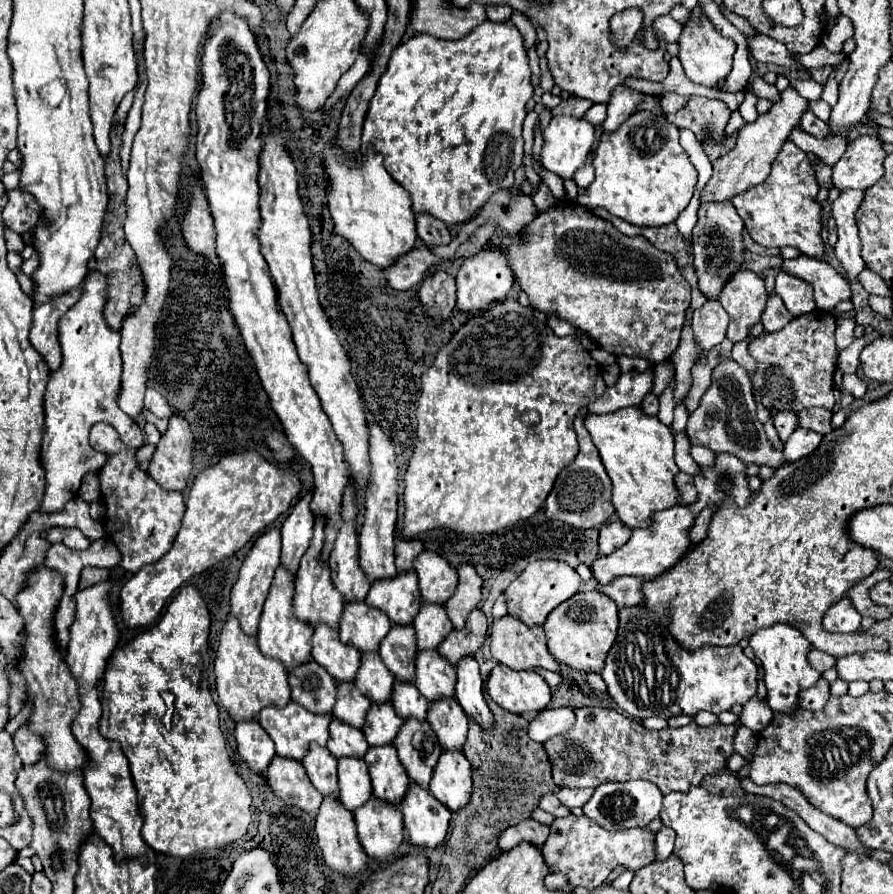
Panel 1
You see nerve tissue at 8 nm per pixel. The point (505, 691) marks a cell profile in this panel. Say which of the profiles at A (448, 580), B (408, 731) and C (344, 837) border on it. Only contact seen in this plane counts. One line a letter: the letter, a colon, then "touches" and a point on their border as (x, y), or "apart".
A: apart
B: apart
C: apart

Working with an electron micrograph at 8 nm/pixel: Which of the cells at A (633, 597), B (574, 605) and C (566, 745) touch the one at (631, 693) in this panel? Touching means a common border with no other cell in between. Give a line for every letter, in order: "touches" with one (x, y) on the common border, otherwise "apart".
A: touches (630, 605)
B: touches (614, 640)
C: touches (633, 717)

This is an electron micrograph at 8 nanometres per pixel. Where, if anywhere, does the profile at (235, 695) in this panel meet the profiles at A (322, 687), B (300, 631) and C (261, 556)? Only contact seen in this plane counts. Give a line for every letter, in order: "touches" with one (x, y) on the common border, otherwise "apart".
A: touches (288, 685)
B: touches (269, 655)
C: touches (240, 625)

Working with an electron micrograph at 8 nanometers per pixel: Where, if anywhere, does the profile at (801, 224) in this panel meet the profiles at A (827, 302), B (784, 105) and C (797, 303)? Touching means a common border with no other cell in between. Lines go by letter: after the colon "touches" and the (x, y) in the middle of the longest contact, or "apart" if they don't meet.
A: touches (811, 257)
B: touches (767, 177)
C: apart

